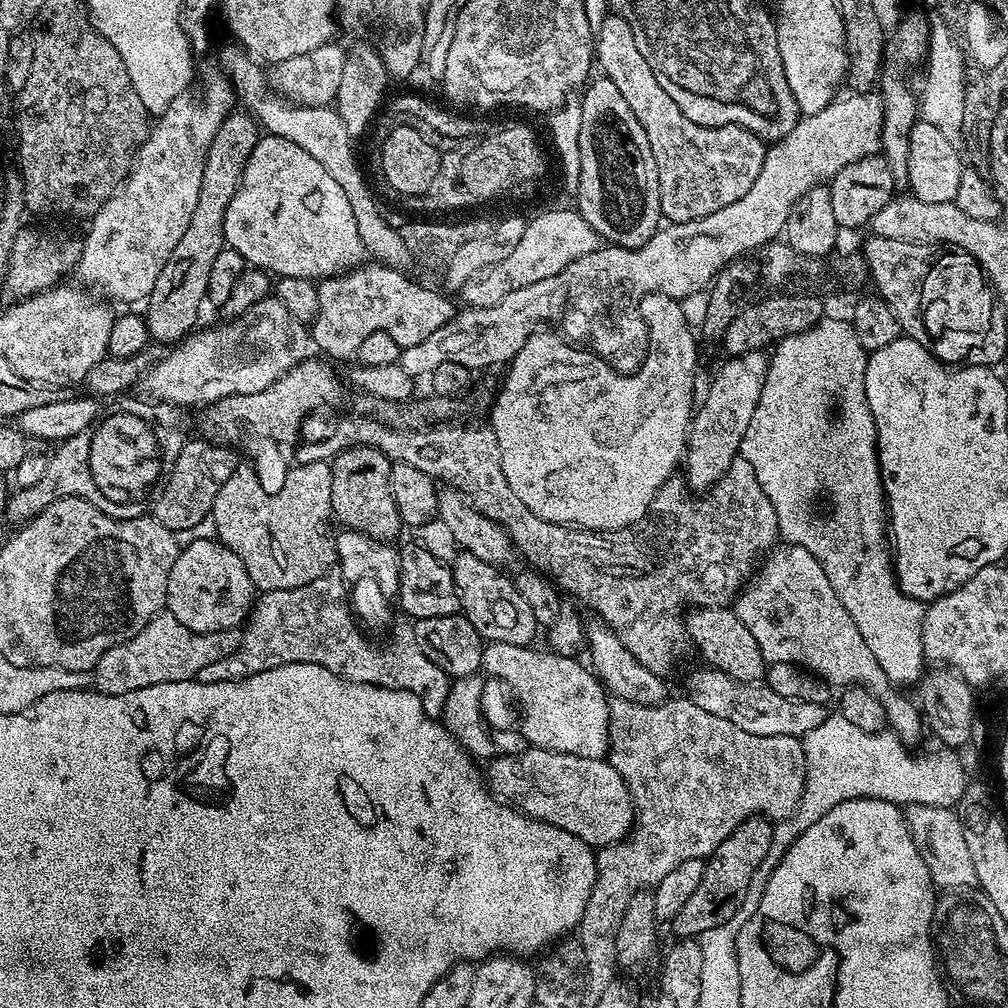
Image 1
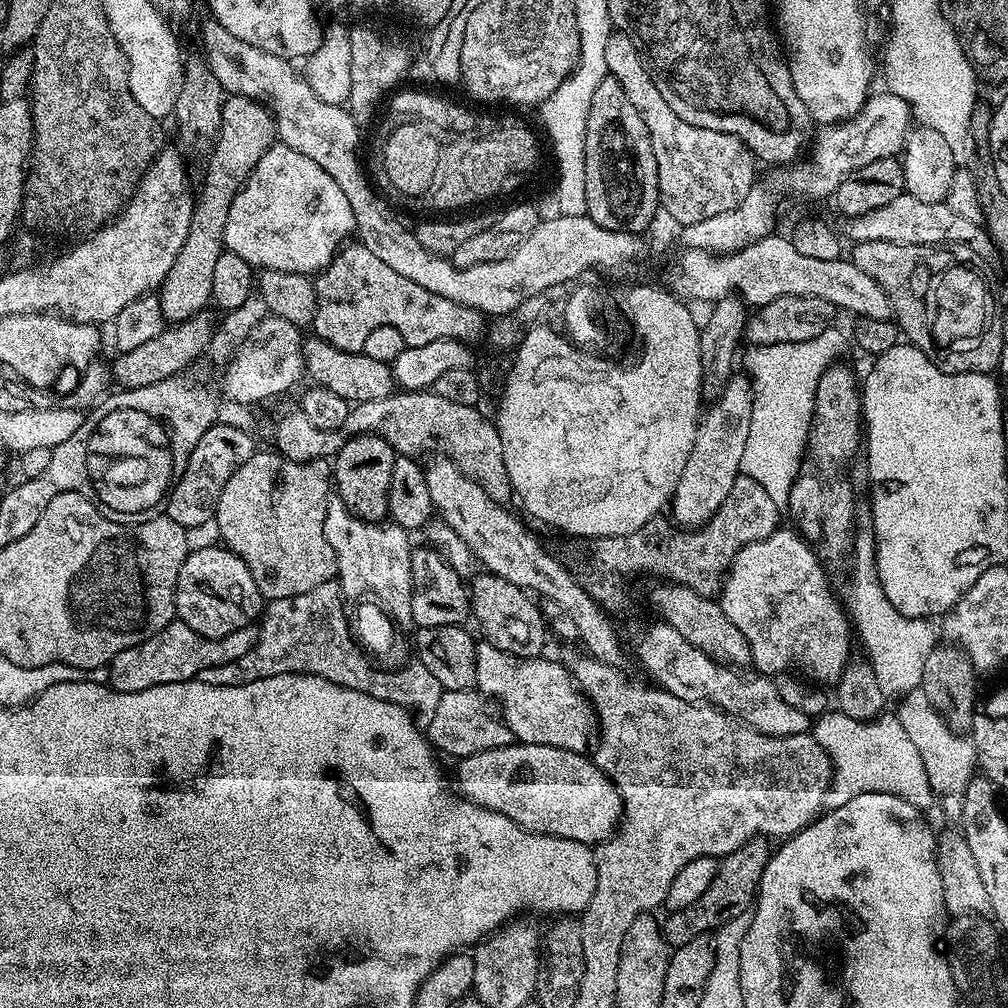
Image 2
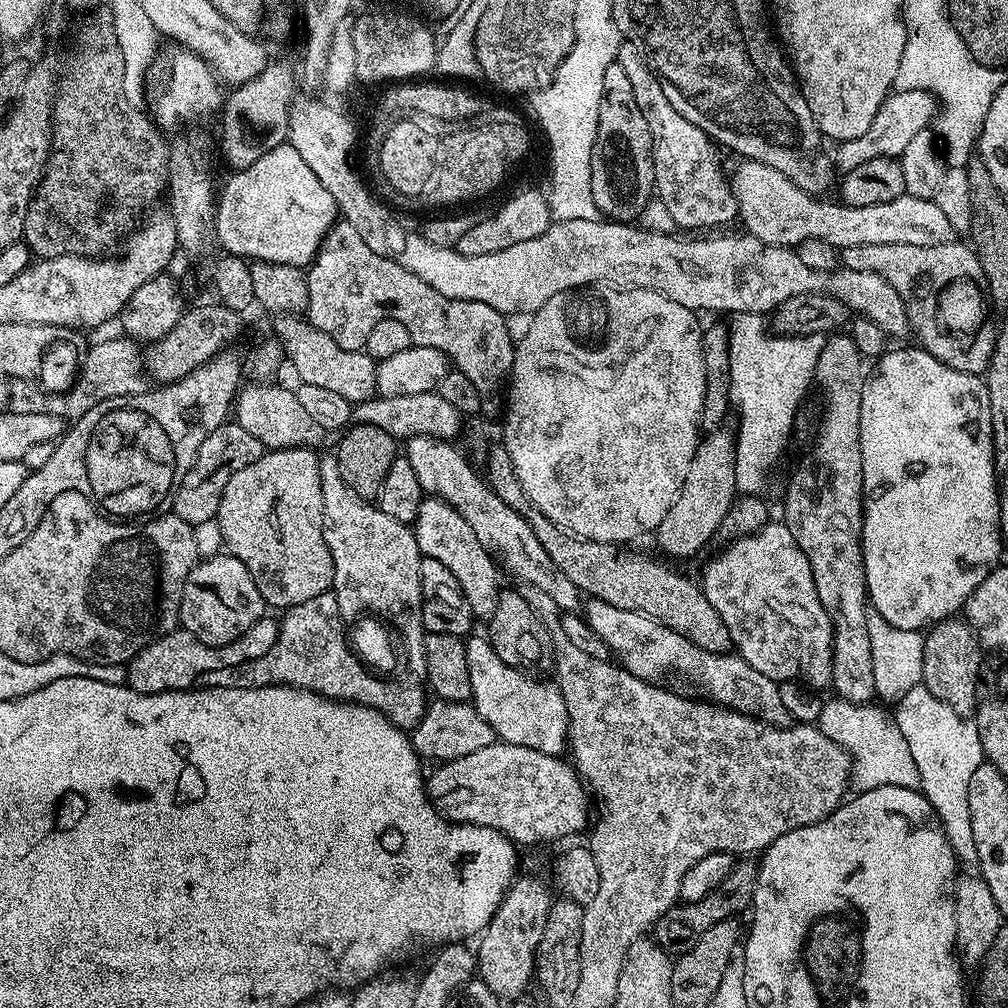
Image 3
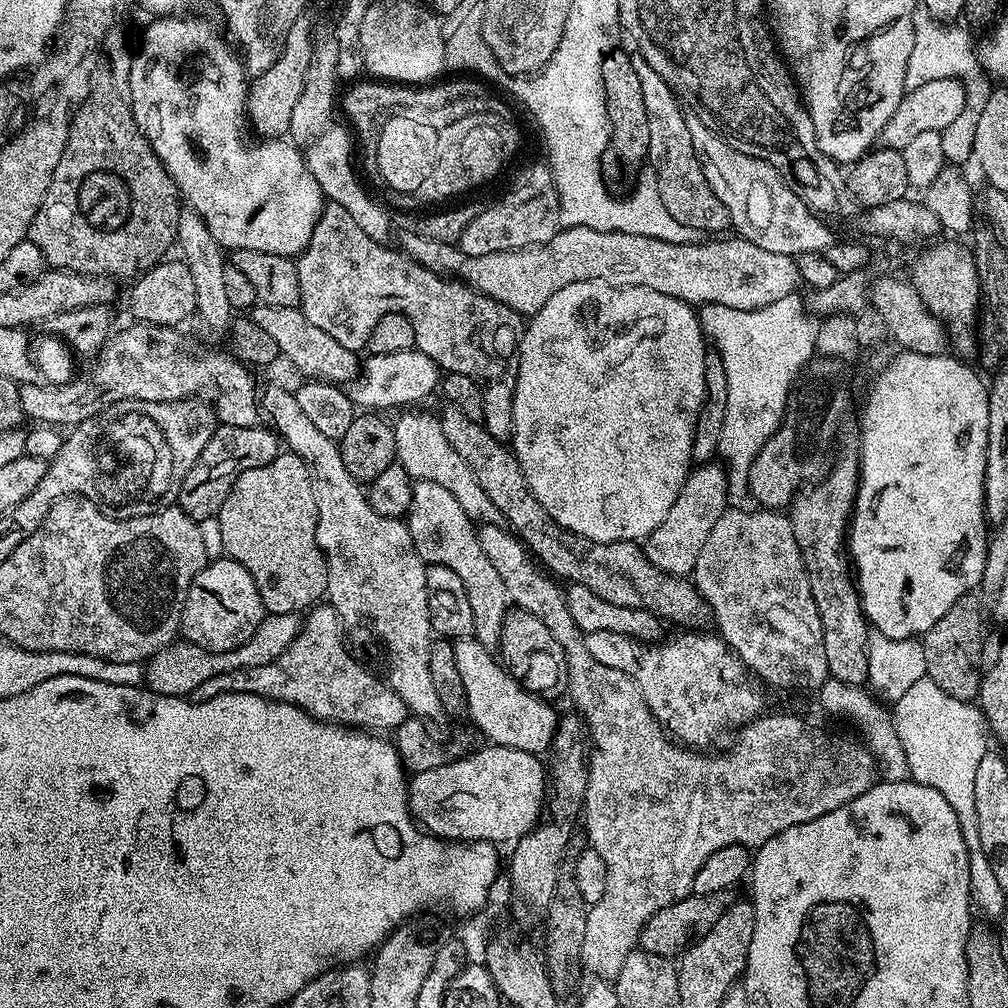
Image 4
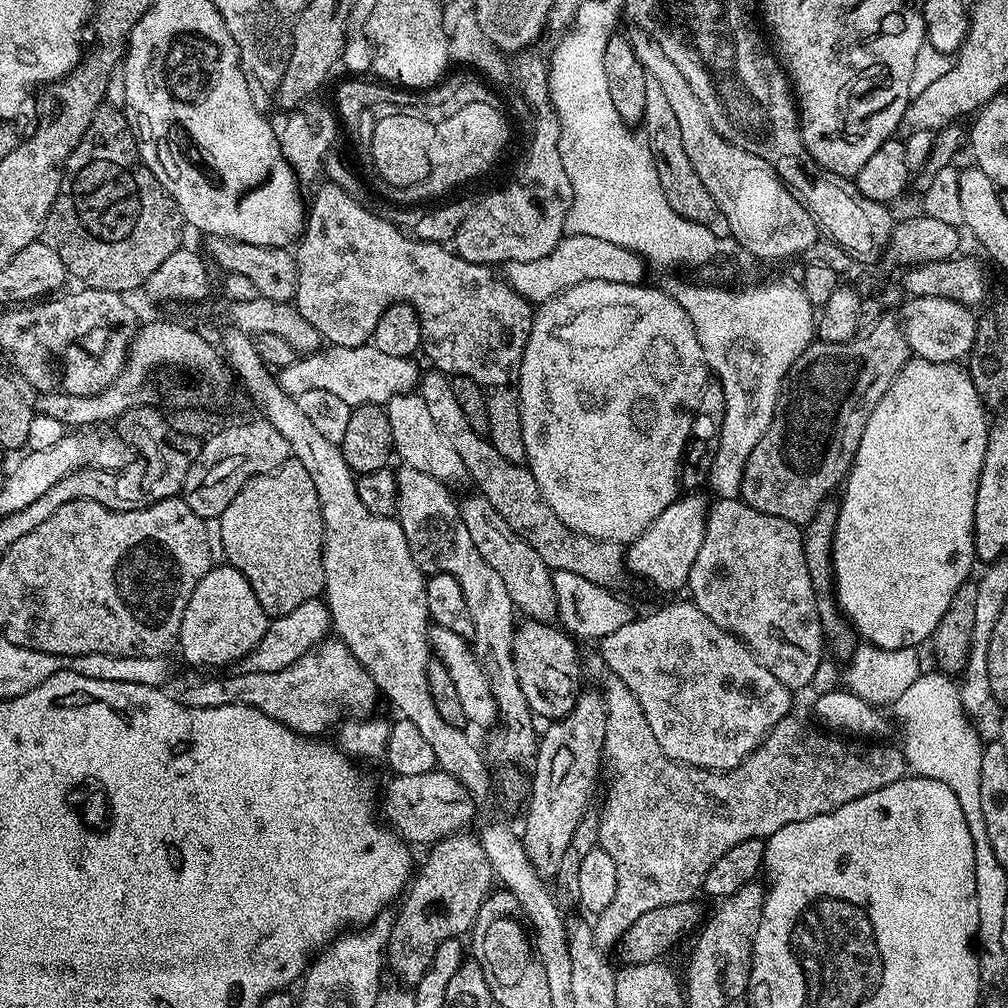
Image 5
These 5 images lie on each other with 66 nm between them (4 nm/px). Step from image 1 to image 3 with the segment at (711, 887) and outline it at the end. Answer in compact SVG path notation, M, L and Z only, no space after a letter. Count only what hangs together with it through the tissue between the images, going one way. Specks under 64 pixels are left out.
M744 858L741 862L733 863L732 872L706 898L702 898L693 904L681 903L679 906L670 909L666 914L660 916L660 921L654 925L654 939L665 952L669 954L679 954L690 950L710 926L718 926L718 922L739 917L739 912L749 911L754 890L756 889L756 879L758 878L758 864L755 859Z

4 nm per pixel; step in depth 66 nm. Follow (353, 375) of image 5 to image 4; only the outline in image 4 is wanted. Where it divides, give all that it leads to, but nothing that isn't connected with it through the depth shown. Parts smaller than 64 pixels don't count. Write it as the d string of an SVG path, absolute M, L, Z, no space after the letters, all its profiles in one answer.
M415 350L398 354L369 355L367 359L363 361L360 374L350 388L352 403L364 410L400 410L405 406L419 405L416 404L419 400L426 399L435 388L437 391L442 380L440 367L431 358L421 356Z

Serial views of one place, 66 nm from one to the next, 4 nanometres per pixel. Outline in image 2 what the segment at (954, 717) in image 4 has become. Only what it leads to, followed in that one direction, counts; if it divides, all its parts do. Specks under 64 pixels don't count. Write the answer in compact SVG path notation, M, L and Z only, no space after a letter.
M923 688L907 692L899 701L898 715L906 734L910 734L910 742L914 742L918 754L922 754L922 762L926 766L926 774L930 778L933 793L938 794L938 808L952 818L962 814L962 802L966 794L966 786L977 775L978 765L976 751L967 735L956 732L934 710L930 698L926 698Z

